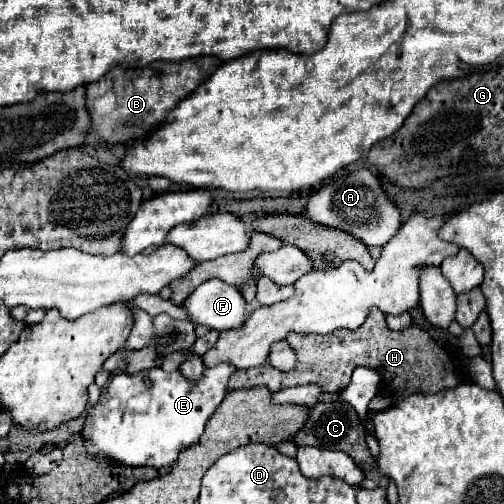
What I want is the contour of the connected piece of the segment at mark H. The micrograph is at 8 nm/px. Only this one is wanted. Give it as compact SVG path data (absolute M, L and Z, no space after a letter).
M371 309L365 323L355 329L339 329L331 335L315 333L291 333L286 337L289 345L297 351L297 367L291 373L281 373L267 365L255 369L241 369L237 371L231 381L229 389L251 389L251 387L269 387L271 391L281 391L285 387L309 385L317 383L317 387L325 387L325 393L339 395L351 383L351 373L357 367L375 369L383 379L383 389L391 395L391 405L407 399L415 393L435 393L441 389L457 387L461 381L457 377L455 365L451 363L451 355L439 345L437 355L437 341L429 337L429 333L417 325L409 325L403 331L391 331L385 323L385 315L377 309Z

